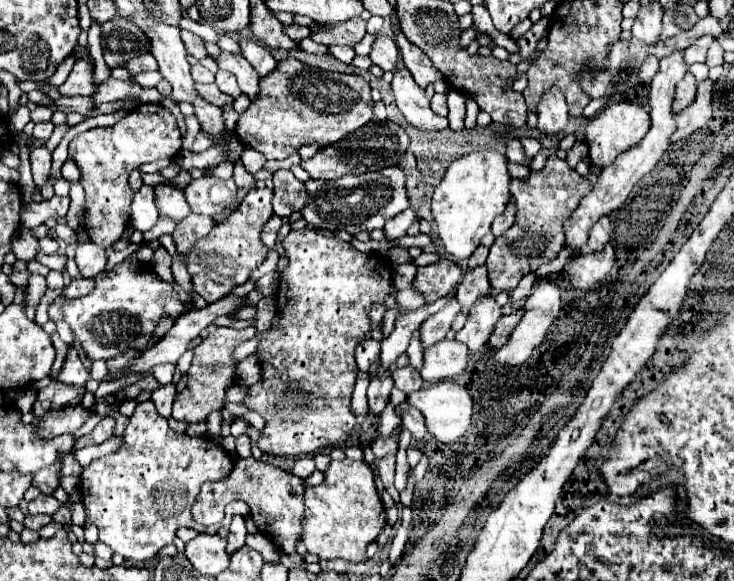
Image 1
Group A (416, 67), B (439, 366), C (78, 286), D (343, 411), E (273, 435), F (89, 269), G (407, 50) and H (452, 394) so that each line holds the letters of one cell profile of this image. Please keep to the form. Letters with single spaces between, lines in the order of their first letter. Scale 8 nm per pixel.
A G
B
C
D E
F
H

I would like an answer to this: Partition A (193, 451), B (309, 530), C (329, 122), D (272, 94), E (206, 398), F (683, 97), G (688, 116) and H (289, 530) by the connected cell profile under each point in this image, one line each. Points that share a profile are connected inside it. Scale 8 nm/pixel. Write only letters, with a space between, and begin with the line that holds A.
A
B
C D
E
F
G
H

